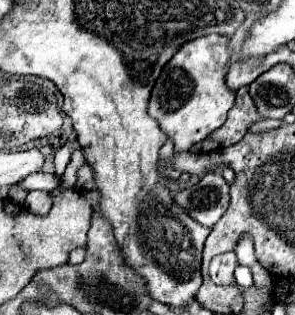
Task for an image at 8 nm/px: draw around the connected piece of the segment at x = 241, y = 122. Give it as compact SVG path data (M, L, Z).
M240 87L236 91L236 103L228 113L226 123L216 129L208 139L204 139L202 143L198 143L196 147L192 147L192 153L208 153L208 151L218 151L224 147L230 147L234 143L238 143L246 131L250 129L252 123L262 121L264 117L256 111L256 105L252 101L252 97L248 95L248 87Z

